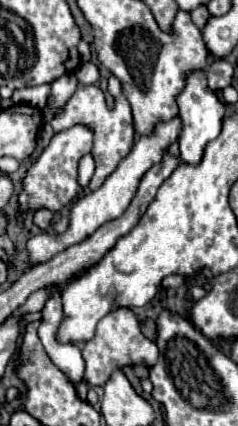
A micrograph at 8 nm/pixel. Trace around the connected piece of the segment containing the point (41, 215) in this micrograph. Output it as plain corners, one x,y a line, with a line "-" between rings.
37,209
35,213
33,213
33,223
37,225
37,227
41,227
41,229
49,229
51,227
51,219
53,219
53,213
49,211
49,209

